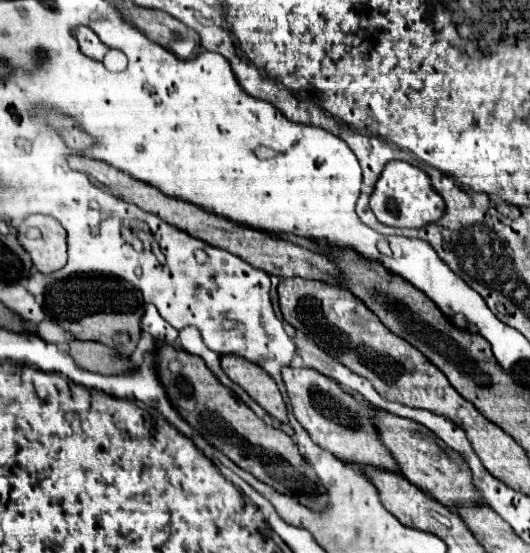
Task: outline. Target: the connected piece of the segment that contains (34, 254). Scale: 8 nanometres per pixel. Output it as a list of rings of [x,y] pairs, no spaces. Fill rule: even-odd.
[[[29,216],[19,228],[19,242],[29,252],[33,266],[43,274],[61,270],[67,262],[65,230],[55,218]]]

